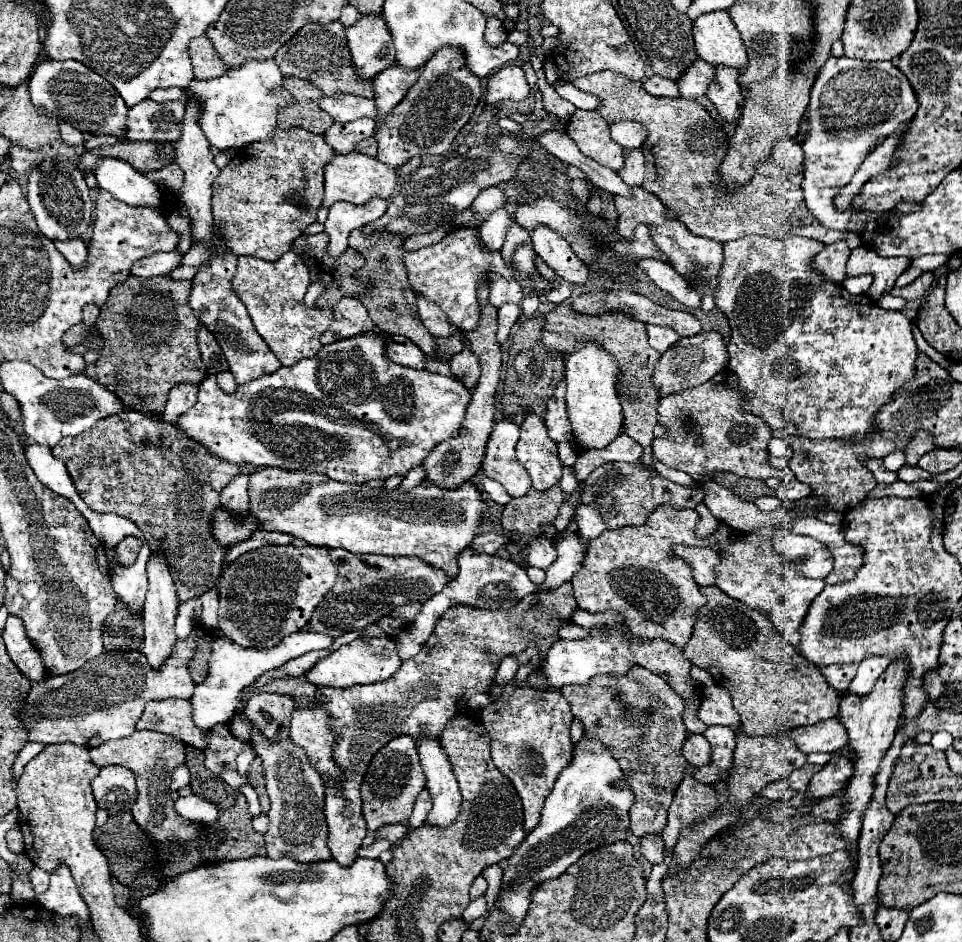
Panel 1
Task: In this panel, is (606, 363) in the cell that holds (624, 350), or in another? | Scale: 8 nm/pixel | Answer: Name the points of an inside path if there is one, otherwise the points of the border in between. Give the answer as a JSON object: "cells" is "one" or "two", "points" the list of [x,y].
{"cells":"two","points":[[589,342],[599,344],[606,351],[616,356],[617,362],[619,362],[621,367],[619,388]]}

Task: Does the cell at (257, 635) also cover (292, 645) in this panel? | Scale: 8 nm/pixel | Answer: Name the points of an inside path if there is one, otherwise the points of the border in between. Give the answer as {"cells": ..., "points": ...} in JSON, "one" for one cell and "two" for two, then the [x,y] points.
{"cells":"two","points":[[218,630],[222,631],[230,641],[237,643],[240,647],[268,650],[277,647],[277,644],[280,644],[284,637],[306,629]]}

